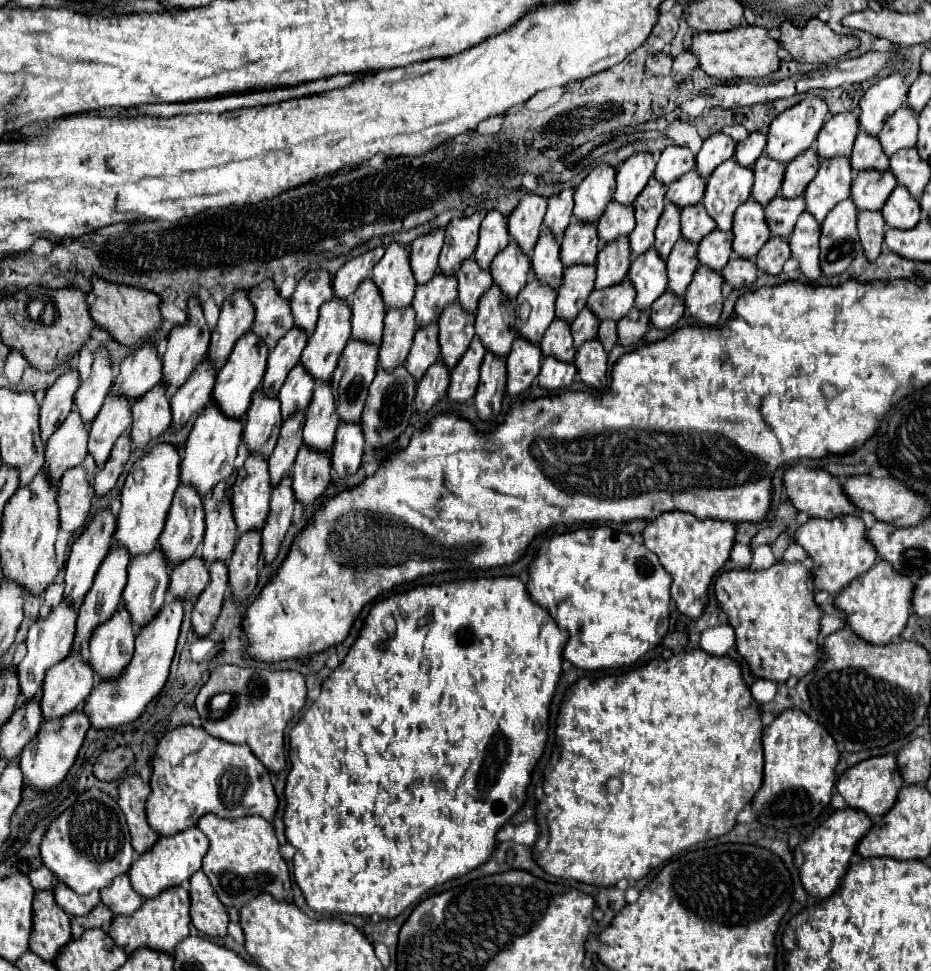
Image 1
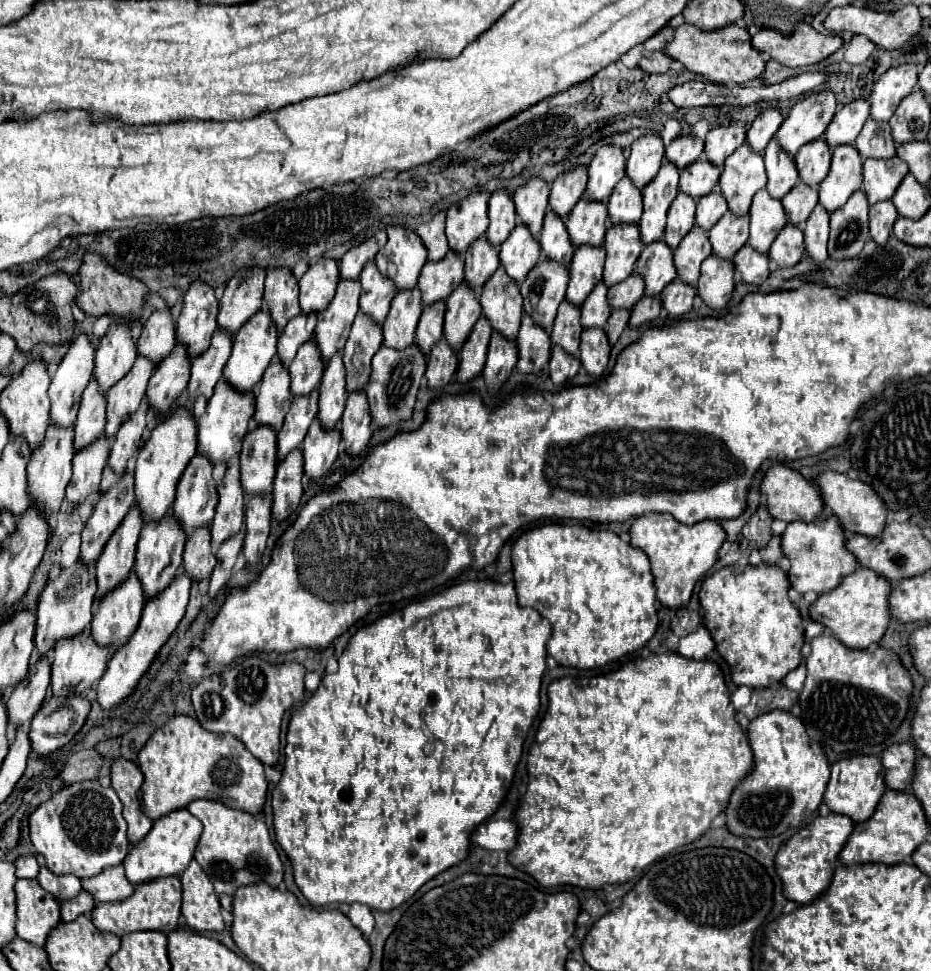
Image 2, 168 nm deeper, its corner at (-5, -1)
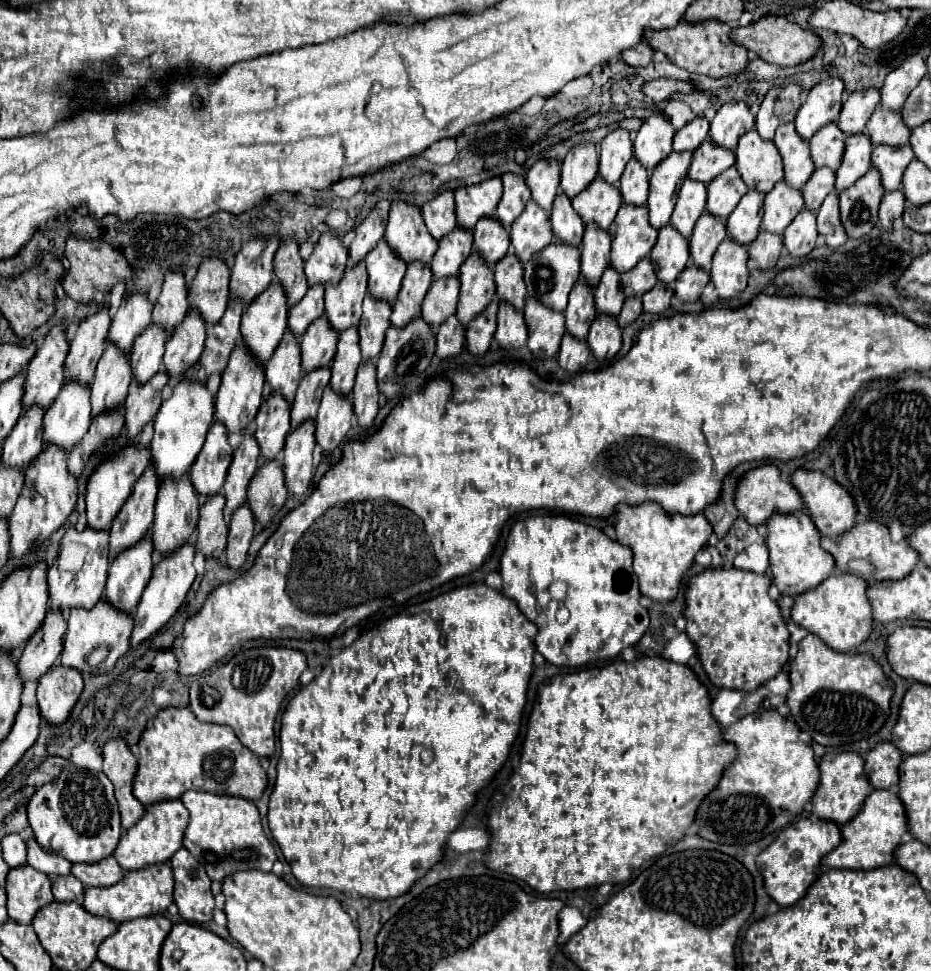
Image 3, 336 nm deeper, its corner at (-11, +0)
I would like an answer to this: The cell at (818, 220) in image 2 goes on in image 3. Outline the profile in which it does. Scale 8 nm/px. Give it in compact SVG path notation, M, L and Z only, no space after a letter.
M830 192L818 210L818 232L826 238L826 244L832 248L842 246L848 238L844 232L844 226L840 222L838 194L836 192Z

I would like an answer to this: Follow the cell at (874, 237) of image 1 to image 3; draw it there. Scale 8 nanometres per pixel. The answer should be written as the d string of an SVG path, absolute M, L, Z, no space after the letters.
M902 190L886 192L882 202L880 202L880 224L882 224L882 228L890 230L894 220L902 216L904 206L906 206L906 198L904 198Z

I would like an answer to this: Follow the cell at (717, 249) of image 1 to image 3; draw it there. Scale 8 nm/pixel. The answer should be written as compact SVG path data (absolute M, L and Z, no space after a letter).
M748 190L748 194L738 202L734 212L728 216L728 234L740 244L748 246L760 232L764 194L758 190Z

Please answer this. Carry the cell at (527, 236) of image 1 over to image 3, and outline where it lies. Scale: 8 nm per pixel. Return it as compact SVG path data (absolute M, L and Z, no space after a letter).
M554 158L538 160L526 174L526 182L532 190L532 200L544 210L552 208L552 202L560 186L560 164Z

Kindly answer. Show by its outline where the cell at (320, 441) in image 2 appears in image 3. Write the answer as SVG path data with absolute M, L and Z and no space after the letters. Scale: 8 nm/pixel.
M328 386L316 414L316 440L324 452L330 452L344 442L346 432L352 426L352 414L350 396L338 396L338 392Z

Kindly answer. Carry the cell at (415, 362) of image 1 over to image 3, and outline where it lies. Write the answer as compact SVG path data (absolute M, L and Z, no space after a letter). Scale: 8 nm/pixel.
M456 276L434 280L422 304L422 318L428 324L434 324L434 328L438 328L438 324L442 324L444 318L456 314L458 292L460 292L460 282Z

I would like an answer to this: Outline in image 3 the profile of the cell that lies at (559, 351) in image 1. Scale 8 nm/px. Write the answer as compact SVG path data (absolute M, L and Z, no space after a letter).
M578 280L574 284L564 316L566 316L566 330L578 340L586 340L590 324L596 318L596 306L594 306L594 288L588 286L584 280Z

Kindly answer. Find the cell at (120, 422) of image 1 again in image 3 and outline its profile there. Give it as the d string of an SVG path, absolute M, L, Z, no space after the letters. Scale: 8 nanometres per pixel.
M150 322L146 330L134 340L132 346L132 374L138 382L150 380L160 368L162 368L162 356L164 356L164 344L168 340L168 332L160 328L160 324Z

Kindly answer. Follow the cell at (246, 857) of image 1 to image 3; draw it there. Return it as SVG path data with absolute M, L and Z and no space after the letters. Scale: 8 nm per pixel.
M198 790L184 792L180 800L190 812L182 846L206 868L210 880L222 882L228 872L240 870L272 870L272 864L276 862L276 850L262 830L260 814L254 802L238 796L208 794Z

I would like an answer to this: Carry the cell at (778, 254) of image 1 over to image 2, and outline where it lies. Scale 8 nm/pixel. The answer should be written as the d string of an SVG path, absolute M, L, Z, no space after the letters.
M786 225L776 241L772 243L768 251L768 259L776 263L778 267L794 267L804 253L804 243L802 243L802 229L796 225Z

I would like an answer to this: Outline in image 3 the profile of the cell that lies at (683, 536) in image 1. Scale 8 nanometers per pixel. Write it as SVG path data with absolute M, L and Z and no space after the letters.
M642 502L638 506L620 504L616 508L616 540L632 550L632 566L638 576L642 596L656 602L670 602L680 590L680 580L694 562L694 556L706 548L712 526L704 514L668 514L656 502Z

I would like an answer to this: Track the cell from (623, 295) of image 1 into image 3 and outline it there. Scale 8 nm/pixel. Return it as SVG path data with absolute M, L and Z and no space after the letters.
M650 258L640 260L640 264L636 264L636 268L622 274L622 288L624 288L626 296L640 298L640 296L644 296L644 292L654 288L654 284L656 284L656 274L654 274Z

